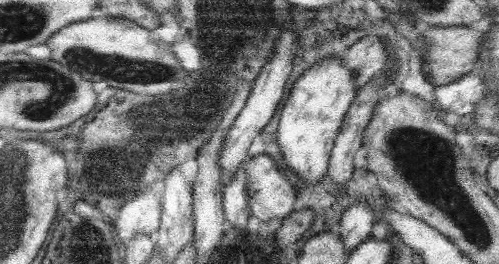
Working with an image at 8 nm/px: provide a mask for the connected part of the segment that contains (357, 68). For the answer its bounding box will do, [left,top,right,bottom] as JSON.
[340,36,389,88]

